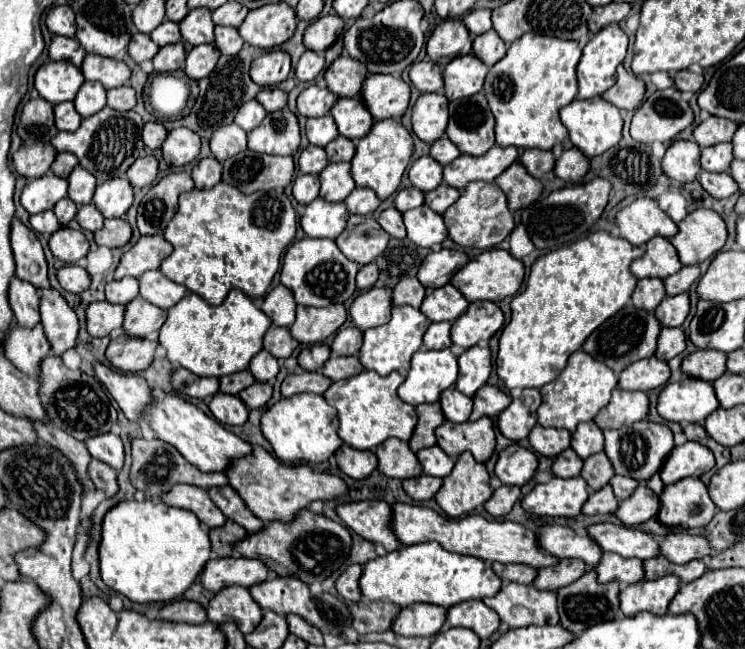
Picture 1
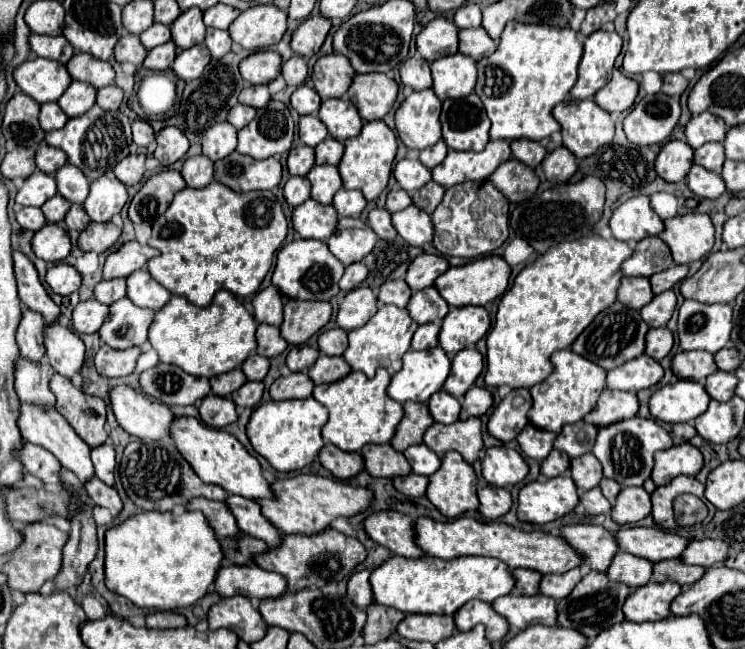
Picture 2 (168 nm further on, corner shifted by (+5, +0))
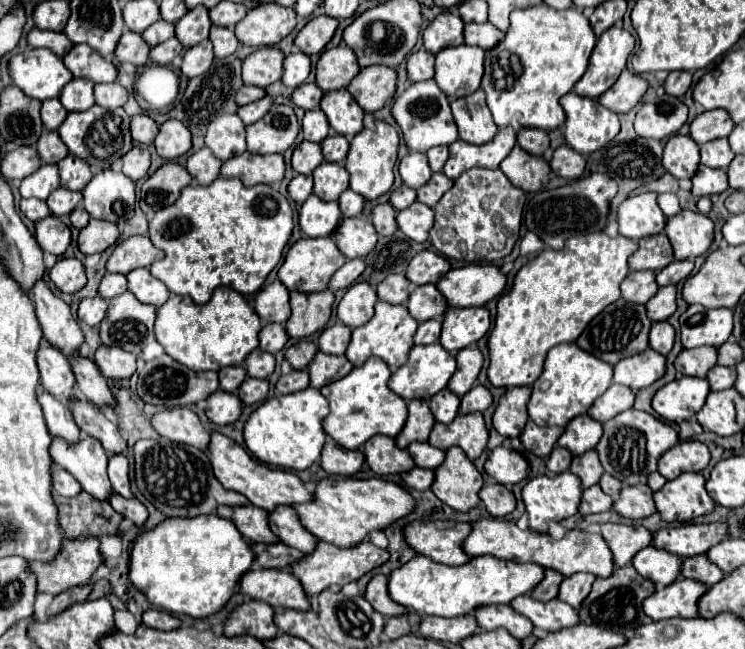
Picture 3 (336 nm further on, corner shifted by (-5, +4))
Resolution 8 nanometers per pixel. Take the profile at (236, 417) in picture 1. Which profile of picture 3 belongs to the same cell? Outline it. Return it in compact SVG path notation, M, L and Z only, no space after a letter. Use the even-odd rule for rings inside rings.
M216 390L206 398L206 416L214 424L232 424L242 414L242 402L230 392Z

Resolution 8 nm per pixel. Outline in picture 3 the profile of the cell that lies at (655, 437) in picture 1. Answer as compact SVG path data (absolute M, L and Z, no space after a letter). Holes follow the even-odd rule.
M626 410L618 416L614 416L612 420L604 422L604 436L600 438L598 446L596 446L596 452L600 456L600 462L604 466L604 470L618 478L624 486L630 486L630 484L646 484L646 478L648 474L656 472L656 462L658 458L674 448L680 438L678 438L678 432L662 422L660 418L652 416L652 414L646 414L646 412L640 412L640 410Z

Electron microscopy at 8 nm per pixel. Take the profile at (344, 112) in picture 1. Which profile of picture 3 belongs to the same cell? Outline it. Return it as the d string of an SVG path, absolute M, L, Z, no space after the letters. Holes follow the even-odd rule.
M348 90L326 92L322 96L320 110L326 114L332 130L346 136L348 140L362 130L364 110L358 106L358 102L350 96Z

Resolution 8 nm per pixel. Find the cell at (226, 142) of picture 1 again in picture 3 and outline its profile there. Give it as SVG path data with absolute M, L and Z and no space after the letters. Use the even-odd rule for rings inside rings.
M222 114L216 116L206 130L204 136L206 146L212 150L216 158L222 162L246 152L244 140L244 124L236 114Z

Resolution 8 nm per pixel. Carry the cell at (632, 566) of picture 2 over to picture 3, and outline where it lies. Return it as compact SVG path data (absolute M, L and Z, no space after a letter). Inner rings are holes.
M648 546L634 556L632 564L638 570L638 574L652 580L656 584L656 588L666 588L680 576L682 558L678 558L676 554L670 554L666 550Z

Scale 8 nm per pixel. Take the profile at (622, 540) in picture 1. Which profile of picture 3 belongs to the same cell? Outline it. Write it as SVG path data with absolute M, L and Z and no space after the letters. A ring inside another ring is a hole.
M726 522L710 524L680 524L662 528L654 536L654 546L668 550L680 558L706 554L714 544L722 542L728 536Z

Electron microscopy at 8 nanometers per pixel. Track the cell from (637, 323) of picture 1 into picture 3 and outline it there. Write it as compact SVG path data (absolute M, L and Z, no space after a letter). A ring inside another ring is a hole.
M616 300L610 306L606 306L588 326L586 330L578 336L576 344L590 352L592 356L608 362L608 364L616 364L626 356L634 356L640 354L642 350L648 348L648 332L650 332L652 322L646 316L646 308L640 304L632 304L626 300Z

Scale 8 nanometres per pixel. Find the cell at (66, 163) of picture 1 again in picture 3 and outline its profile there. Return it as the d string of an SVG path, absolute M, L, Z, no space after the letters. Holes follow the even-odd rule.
M46 132L38 138L38 154L42 158L44 164L56 164L60 162L64 156L68 156L68 148L66 144L62 144L58 132Z

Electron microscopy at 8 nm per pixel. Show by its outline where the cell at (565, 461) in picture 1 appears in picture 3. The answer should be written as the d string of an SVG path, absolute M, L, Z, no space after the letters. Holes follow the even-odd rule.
M556 446L546 462L546 468L554 474L560 474L560 472L566 472L570 468L570 462L572 462L572 454L568 450Z

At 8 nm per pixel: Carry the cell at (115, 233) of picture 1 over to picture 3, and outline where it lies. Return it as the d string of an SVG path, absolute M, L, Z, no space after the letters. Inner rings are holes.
M92 218L86 228L80 230L78 236L78 248L84 256L104 252L106 248L114 246L118 240L118 228L112 222L106 220L96 220Z

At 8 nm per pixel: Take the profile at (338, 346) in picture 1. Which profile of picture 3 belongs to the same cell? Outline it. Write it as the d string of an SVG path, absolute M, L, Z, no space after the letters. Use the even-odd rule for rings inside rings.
M334 324L324 328L318 338L318 350L324 354L344 354L350 340L350 328L344 324Z

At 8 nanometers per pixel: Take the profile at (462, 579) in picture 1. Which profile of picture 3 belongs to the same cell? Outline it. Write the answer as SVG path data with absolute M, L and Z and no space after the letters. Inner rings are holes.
M416 556L402 568L394 570L388 582L392 600L406 608L414 608L422 616L464 616L480 606L510 604L514 598L524 596L540 584L544 568L538 564L504 562L492 556L476 556L462 566L444 566L428 556Z

